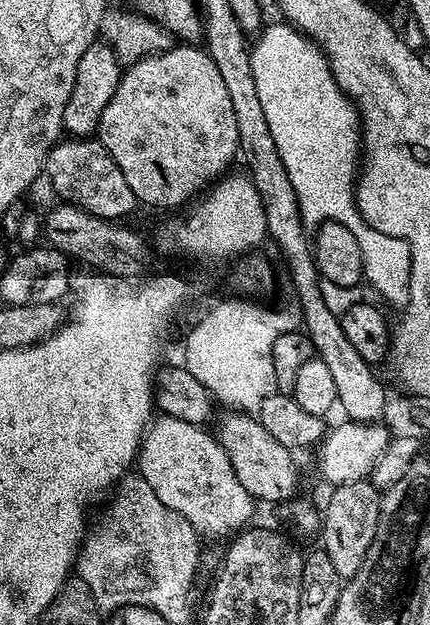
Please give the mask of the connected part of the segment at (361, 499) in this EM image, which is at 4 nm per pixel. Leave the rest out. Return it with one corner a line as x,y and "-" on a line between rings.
369,480
341,483
331,491
332,495
323,508
320,523
322,550
328,553
338,576
344,581
359,571
363,559
375,539
375,531
382,519
381,494

